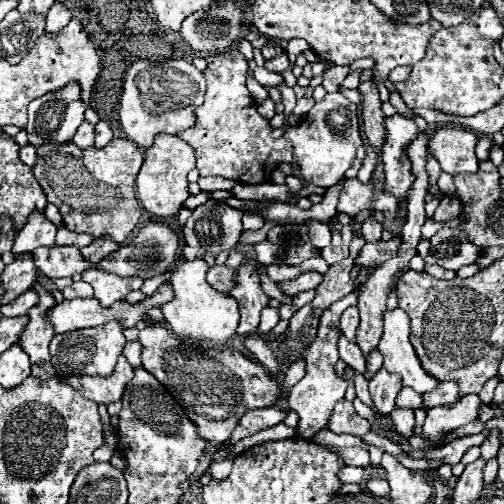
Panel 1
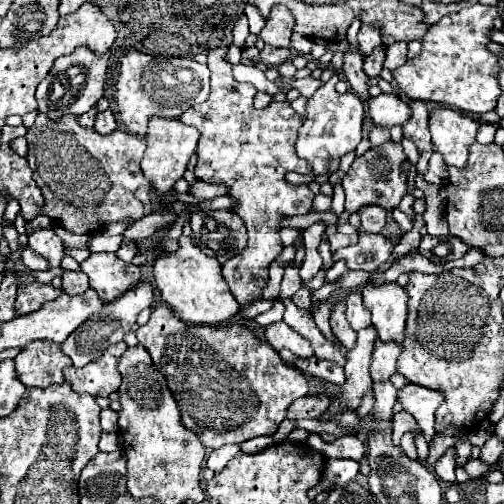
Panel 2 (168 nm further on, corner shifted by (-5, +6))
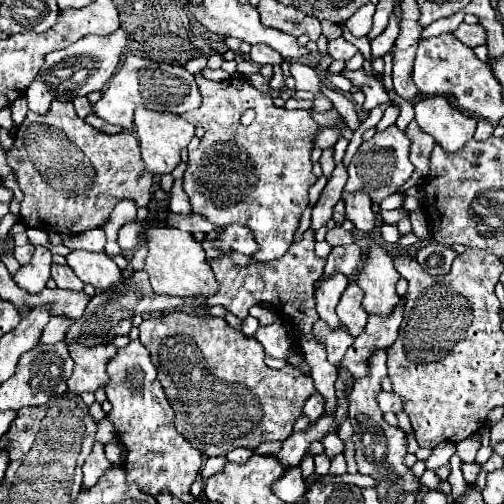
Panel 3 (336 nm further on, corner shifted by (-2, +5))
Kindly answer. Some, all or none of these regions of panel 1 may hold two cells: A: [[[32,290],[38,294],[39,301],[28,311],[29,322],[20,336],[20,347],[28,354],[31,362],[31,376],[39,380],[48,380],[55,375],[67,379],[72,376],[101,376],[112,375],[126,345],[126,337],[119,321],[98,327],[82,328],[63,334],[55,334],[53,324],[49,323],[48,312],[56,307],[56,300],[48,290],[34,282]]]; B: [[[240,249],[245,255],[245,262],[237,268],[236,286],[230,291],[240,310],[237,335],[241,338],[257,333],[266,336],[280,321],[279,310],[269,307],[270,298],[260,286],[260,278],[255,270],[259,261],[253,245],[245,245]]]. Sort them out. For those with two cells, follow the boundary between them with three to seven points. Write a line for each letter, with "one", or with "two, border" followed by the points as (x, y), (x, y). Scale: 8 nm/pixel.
A: two, border (54, 332), (49, 341), (48, 353), (55, 374)
B: two, border (268, 306), (259, 314), (260, 319), (257, 324), (257, 332)

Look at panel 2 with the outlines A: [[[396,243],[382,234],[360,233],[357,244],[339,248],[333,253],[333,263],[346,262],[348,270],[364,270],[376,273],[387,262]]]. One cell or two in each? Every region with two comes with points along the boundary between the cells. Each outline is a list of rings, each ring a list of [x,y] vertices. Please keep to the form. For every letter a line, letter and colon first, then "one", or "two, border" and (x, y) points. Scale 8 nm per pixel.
A: one

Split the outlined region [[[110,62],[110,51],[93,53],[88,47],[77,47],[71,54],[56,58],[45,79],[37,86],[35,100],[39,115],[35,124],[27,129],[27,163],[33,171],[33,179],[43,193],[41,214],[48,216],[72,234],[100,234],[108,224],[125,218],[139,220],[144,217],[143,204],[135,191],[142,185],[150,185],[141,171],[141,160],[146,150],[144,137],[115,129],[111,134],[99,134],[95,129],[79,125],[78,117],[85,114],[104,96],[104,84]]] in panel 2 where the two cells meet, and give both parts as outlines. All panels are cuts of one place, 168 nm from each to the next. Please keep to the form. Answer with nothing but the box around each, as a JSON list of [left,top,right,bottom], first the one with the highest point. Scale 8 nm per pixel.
[[35,47,110,120],[25,113,150,235]]

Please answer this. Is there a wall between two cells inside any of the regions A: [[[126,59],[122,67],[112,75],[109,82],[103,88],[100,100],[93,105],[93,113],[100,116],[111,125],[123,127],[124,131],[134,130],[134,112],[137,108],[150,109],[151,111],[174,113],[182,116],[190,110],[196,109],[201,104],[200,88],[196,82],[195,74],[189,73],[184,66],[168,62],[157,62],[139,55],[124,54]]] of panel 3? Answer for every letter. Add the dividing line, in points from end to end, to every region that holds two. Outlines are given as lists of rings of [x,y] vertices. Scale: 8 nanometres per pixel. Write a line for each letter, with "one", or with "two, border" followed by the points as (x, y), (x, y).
A: one

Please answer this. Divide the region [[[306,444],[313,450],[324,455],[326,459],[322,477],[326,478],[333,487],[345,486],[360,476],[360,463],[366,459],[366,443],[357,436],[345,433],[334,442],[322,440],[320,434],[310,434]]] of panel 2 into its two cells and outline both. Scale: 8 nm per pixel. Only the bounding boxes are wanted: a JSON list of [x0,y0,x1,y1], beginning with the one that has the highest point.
[[306,433,366,463],[322,459,360,487]]

